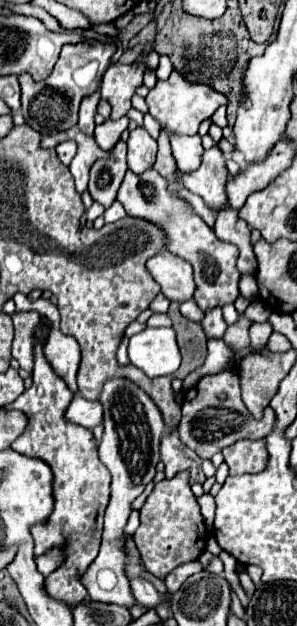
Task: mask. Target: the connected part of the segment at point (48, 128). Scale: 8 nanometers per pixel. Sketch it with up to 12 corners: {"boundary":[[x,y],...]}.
{"boundary":[[113,41],[63,47],[47,79],[19,75],[25,123],[43,135],[73,127],[83,97],[73,71],[91,59],[103,73]]}

